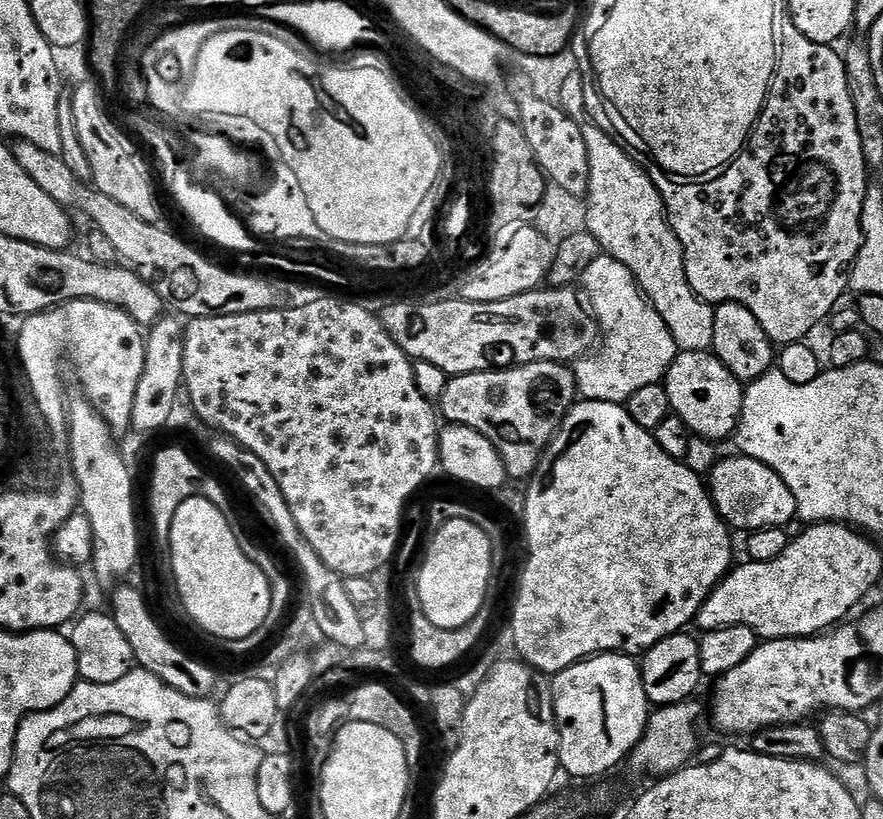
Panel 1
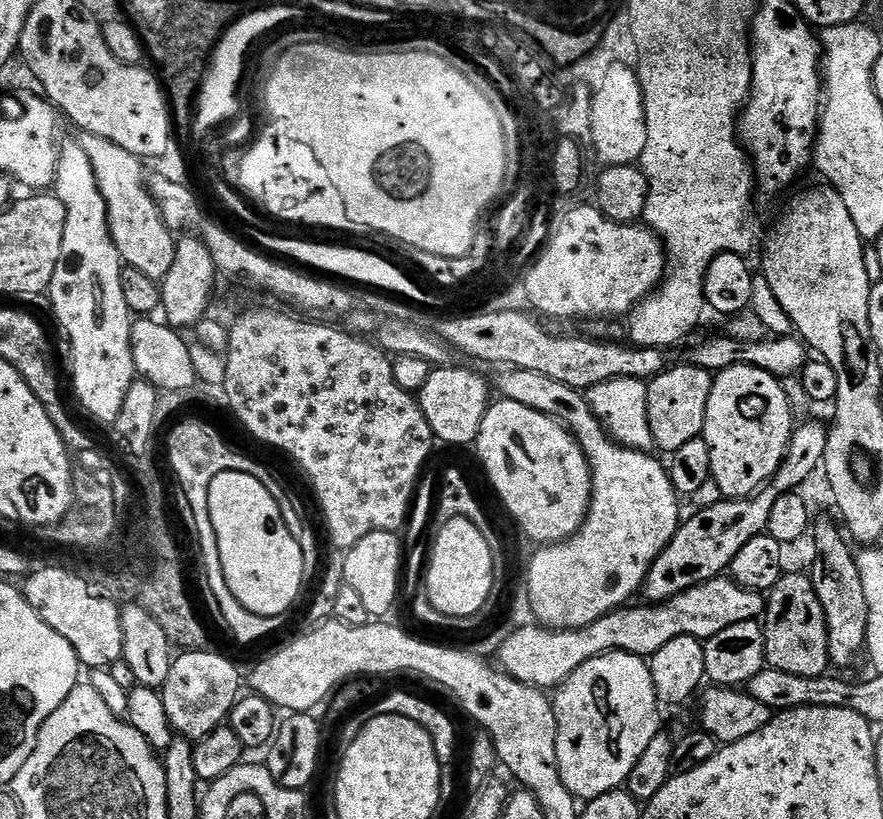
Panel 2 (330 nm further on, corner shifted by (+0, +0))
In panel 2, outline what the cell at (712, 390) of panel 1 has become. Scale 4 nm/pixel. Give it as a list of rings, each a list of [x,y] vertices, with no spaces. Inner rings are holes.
[[[739,364],[715,373],[710,402],[706,402],[706,422],[704,423],[704,441],[710,446],[710,466],[712,479],[722,486],[725,498],[751,496],[763,489],[783,462],[792,440],[794,405],[784,393],[783,383],[777,377],[771,376],[766,370],[758,370],[754,366]]]

